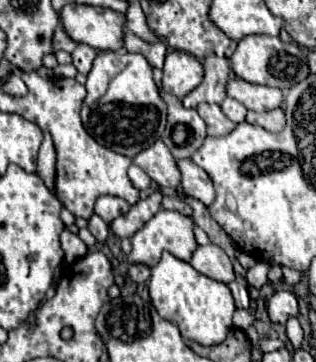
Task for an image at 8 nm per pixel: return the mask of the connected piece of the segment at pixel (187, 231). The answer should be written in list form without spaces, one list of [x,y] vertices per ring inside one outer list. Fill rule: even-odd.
[[[161,208],[149,222],[145,222],[145,226],[141,230],[135,232],[135,236],[131,238],[131,254],[129,254],[129,264],[145,264],[145,266],[155,266],[159,262],[159,256],[163,250],[171,252],[175,258],[189,262],[191,254],[197,248],[195,242],[195,234],[193,234],[193,220],[181,212],[175,210],[165,210]]]

